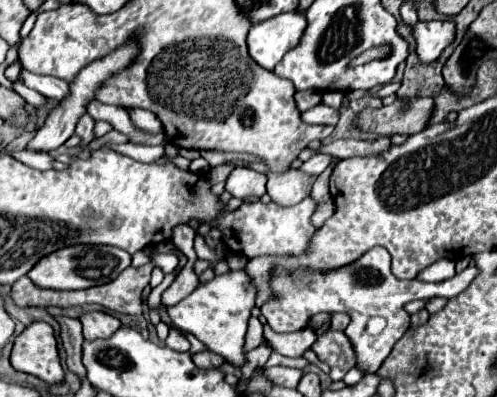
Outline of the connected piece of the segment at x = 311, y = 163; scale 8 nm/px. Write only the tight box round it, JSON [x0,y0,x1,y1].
[301,154,331,176]

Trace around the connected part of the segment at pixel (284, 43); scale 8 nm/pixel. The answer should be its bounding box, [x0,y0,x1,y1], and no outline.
[247,10,307,70]

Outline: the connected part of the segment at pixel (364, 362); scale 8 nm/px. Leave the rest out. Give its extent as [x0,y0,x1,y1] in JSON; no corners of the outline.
[263,246,477,374]

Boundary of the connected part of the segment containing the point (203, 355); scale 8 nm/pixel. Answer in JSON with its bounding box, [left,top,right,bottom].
[193,352,225,368]

